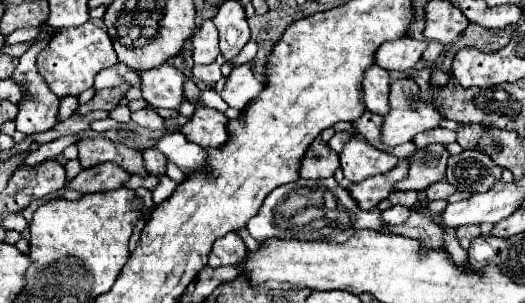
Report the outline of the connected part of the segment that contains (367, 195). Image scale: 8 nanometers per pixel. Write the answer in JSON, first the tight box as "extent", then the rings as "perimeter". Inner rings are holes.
{"extent":[349,158,409,210],"perimeter":[[[409,158],[401,160],[393,170],[381,176],[371,176],[369,180],[363,180],[359,184],[351,184],[349,192],[363,210],[369,210],[375,208],[381,200],[385,200],[393,190],[393,184],[403,180],[407,174],[409,174]]]}

